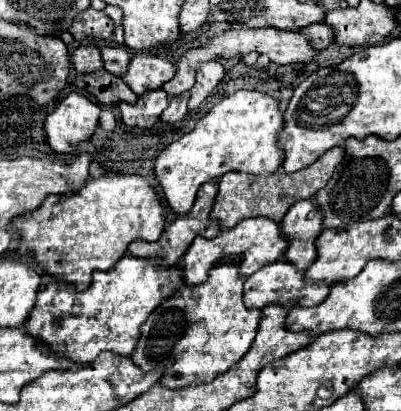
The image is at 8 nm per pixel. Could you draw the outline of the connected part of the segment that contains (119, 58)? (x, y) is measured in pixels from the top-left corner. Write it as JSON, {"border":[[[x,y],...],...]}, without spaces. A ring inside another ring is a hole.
{"border":[[[102,45],[100,47],[100,55],[104,61],[104,69],[114,73],[114,75],[122,75],[122,69],[126,69],[132,53],[126,51],[126,47],[120,45]]]}

